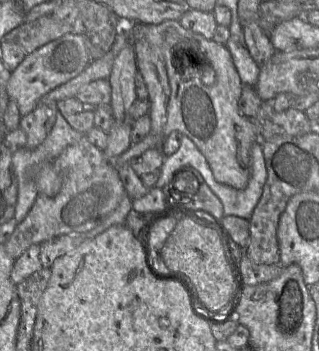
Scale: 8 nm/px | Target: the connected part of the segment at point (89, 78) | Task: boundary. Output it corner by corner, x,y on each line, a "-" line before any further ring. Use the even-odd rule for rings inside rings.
168,20
159,25
125,23
108,53
91,61
75,78
45,94
40,104
56,104
60,100
76,98
84,85
95,80
108,80
116,55
126,44
133,45
137,41
147,42
159,56
161,55
166,67
170,97
167,103
164,137
172,131
188,136
207,160
218,183
237,190
244,189
250,175
250,151
258,140
258,132
253,121
243,116
238,109
242,82
231,53
225,45
185,29
179,21
-
206,64
214,69
216,75
214,84
210,86
203,84
201,80
201,70

